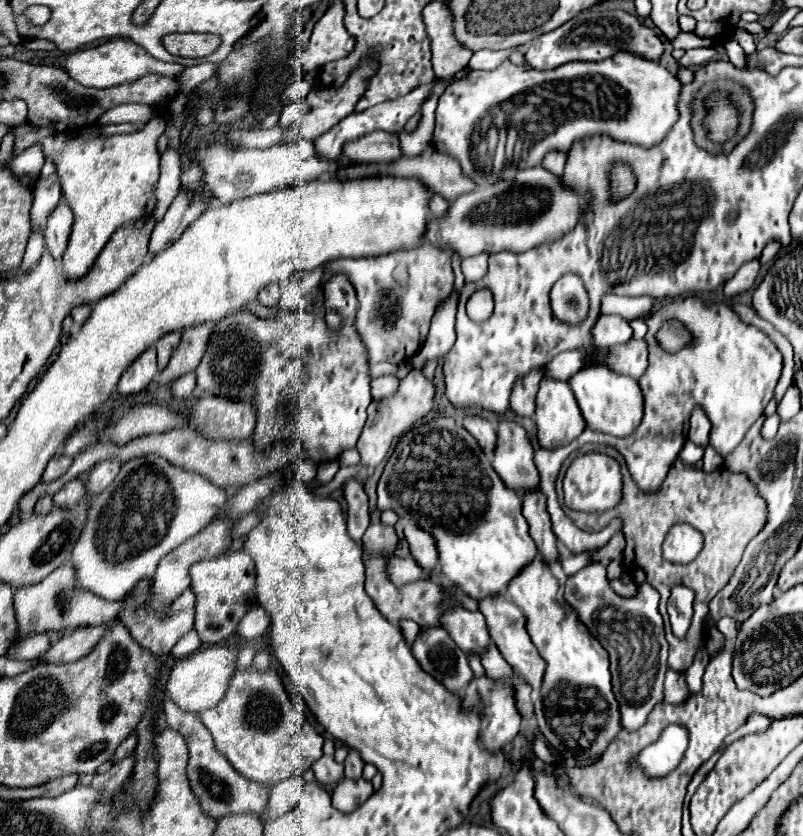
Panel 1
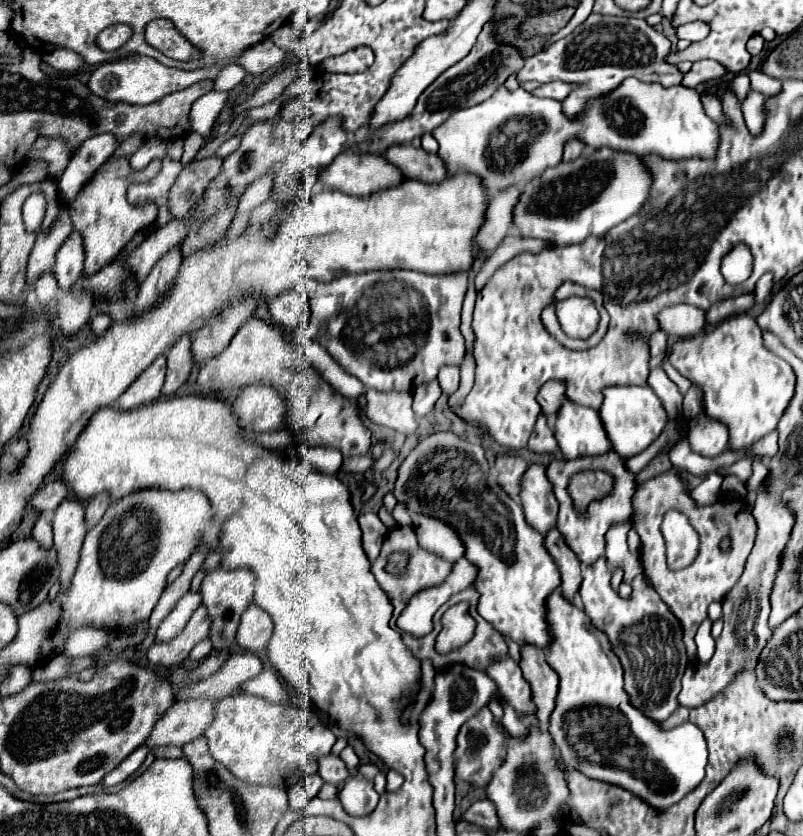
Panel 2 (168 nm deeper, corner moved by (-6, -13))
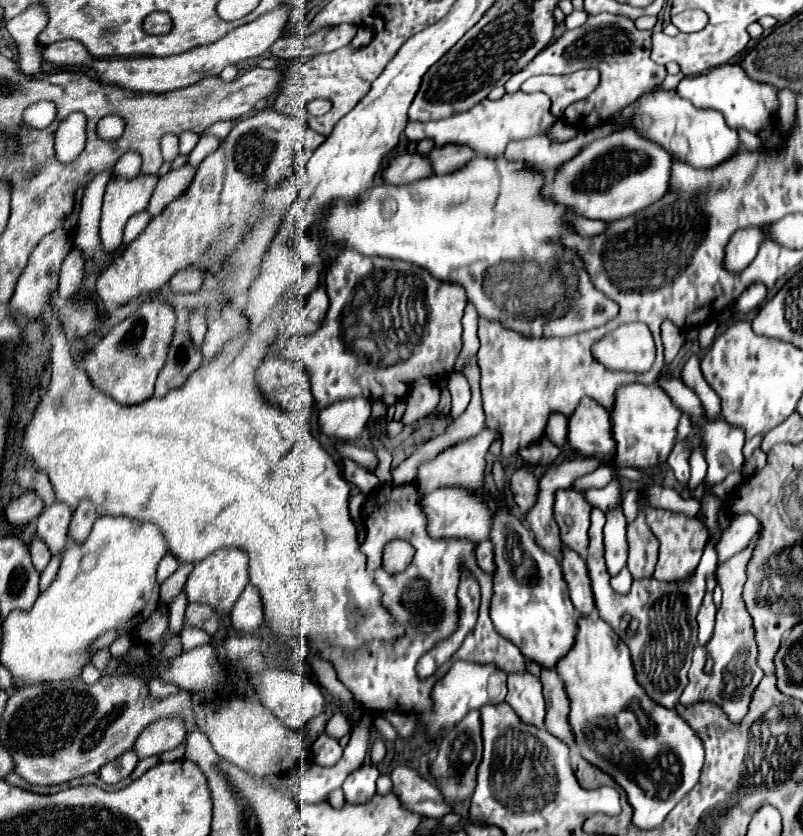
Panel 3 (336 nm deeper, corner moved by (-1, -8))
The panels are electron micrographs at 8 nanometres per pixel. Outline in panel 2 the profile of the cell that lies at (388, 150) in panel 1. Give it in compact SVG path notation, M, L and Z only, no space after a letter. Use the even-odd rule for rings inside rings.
M392 145L386 151L388 161L398 165L408 179L424 183L440 183L446 177L446 165L438 153L426 153L412 145Z

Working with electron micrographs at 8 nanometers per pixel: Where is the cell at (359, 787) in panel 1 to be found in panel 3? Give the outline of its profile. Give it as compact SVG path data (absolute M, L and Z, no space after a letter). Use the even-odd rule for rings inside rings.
M365 762L355 772L347 776L343 782L343 794L349 804L365 804L375 796L375 780L379 778L379 770L375 764Z

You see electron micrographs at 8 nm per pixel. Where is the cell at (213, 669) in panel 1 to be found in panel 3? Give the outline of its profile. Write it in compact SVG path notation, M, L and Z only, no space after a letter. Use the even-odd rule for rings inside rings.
M179 716L163 718L157 722L151 722L137 738L135 752L139 758L147 756L159 756L165 750L177 748L187 738L187 726L185 720Z

